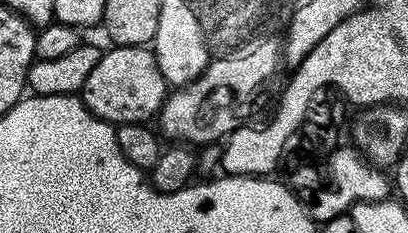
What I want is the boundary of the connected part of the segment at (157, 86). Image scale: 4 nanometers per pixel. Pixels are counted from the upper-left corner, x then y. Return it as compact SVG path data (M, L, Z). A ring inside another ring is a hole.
M141 45L111 46L99 57L97 66L85 78L81 99L95 117L112 126L122 124L146 125L158 117L169 95L169 85L157 66L150 47Z

